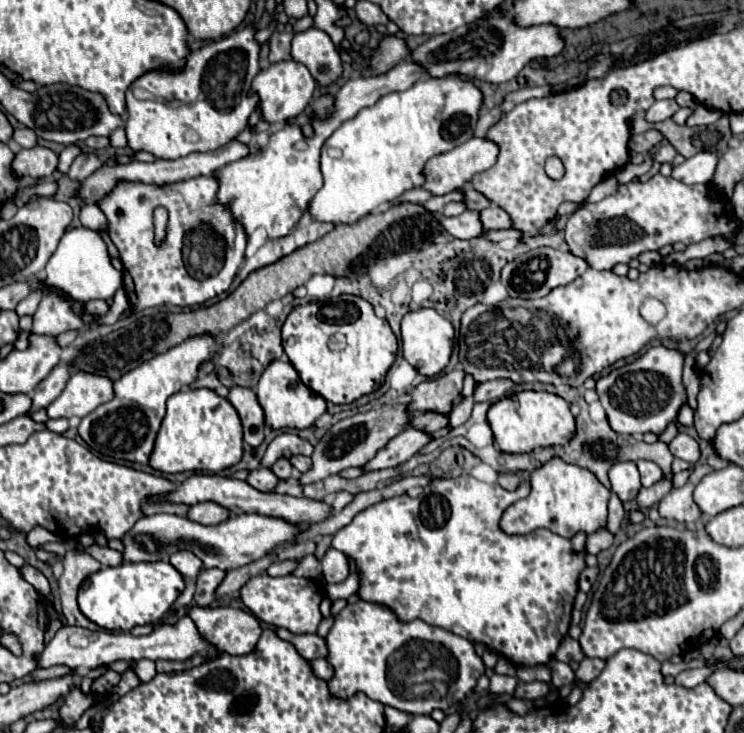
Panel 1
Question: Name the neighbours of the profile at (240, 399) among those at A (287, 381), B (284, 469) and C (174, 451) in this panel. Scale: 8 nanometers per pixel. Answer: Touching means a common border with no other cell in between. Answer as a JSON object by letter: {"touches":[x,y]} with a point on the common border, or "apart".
{"A":{"touches":[261,407]},"B":"apart","C":{"touches":[239,418]}}

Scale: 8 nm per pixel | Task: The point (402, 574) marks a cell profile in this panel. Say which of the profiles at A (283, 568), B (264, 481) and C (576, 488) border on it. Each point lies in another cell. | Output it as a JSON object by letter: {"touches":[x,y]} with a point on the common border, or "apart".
{"A":"apart","B":"apart","C":{"touches":[535,528]}}

